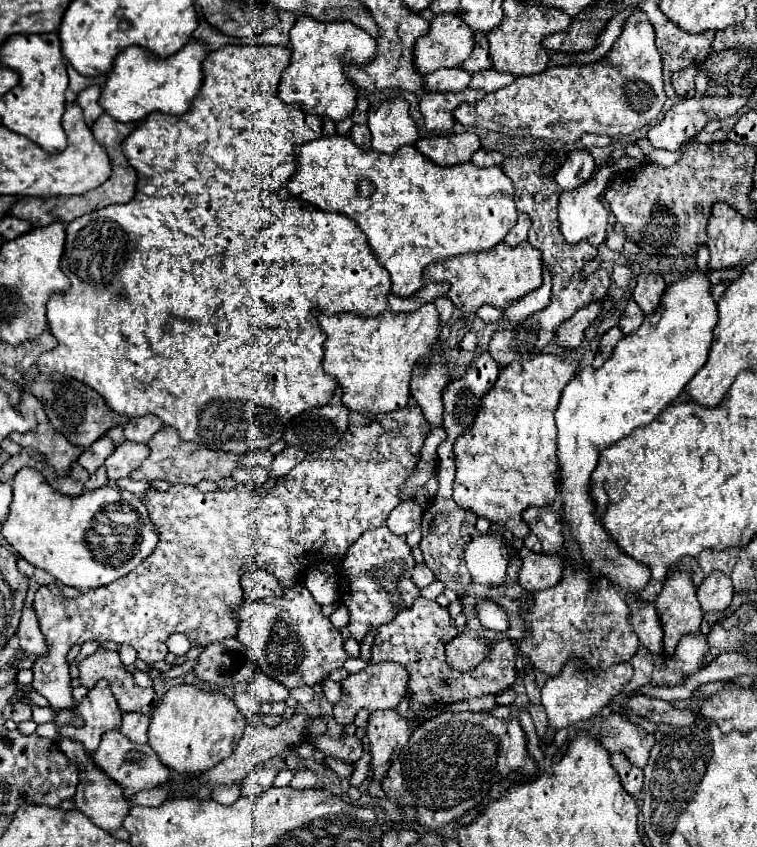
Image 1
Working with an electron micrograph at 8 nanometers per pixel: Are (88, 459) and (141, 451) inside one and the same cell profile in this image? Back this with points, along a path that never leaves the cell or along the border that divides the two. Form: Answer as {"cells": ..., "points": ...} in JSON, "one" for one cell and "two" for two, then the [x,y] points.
{"cells":"two","points":[[104,467],[105,460],[107,460],[107,458],[109,458],[109,456],[113,454],[116,447]]}

